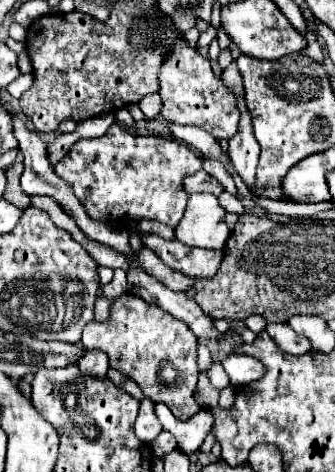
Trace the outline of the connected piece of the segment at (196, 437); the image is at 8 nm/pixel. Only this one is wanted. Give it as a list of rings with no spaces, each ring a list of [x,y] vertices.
[[[157,403],[155,412],[157,412],[157,418],[163,424],[163,428],[169,430],[177,438],[177,446],[185,454],[197,452],[213,426],[213,414],[211,414],[211,410],[205,410],[205,408],[201,408],[189,420],[177,420],[163,403]]]

